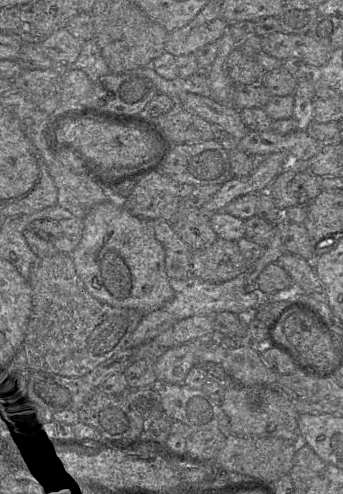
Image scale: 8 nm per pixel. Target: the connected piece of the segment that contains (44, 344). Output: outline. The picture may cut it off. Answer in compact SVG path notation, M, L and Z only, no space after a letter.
M67 253L36 257L28 281L32 289L32 312L24 341L18 350L21 372L39 370L66 377L83 376L116 353L127 349L127 341L144 315L136 309L114 307L94 298L86 290Z

